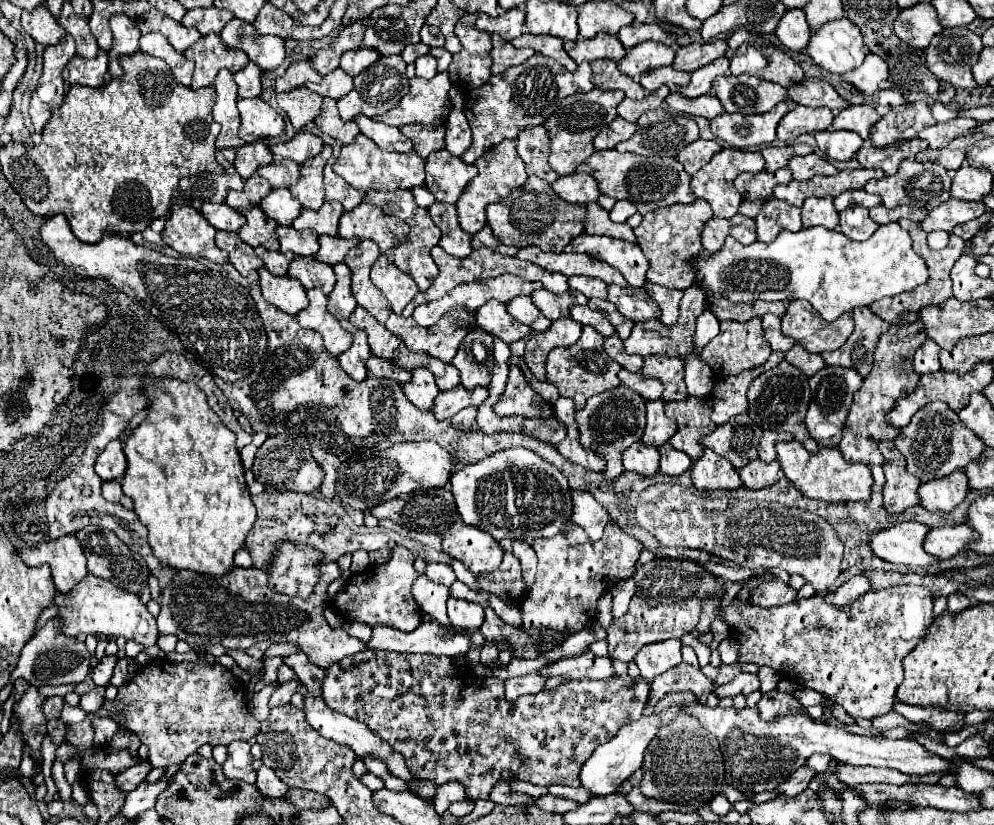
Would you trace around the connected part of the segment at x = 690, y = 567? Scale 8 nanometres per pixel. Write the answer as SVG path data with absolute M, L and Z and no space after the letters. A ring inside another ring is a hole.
M652 559L650 563L642 565L634 577L636 581L636 593L630 601L630 609L626 611L626 615L618 617L612 621L610 629L608 629L608 651L612 659L620 659L620 661L632 661L634 655L638 653L640 647L648 645L648 643L658 643L658 641L666 641L666 639L680 639L684 633L692 633L696 629L700 611L702 611L702 603L708 601L710 597L716 597L718 591L724 589L724 579L716 577L714 573L706 571L702 565L688 561L688 559Z

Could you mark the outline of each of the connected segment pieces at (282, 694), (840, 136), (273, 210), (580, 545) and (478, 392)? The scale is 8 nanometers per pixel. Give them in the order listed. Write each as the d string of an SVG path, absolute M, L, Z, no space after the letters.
M296 679L296 681L288 681L288 683L280 685L280 687L272 693L268 707L272 709L272 707L282 707L282 705L288 705L288 703L290 703L290 697L296 693L296 689L298 689L298 679Z
M822 131L814 133L814 139L818 143L818 149L836 161L848 161L856 155L856 151L862 147L862 139L852 131Z
M286 187L272 189L260 201L260 209L278 225L292 225L292 221L302 213L302 205L298 203L298 199L292 197L292 193Z
M568 521L566 529L550 539L534 539L532 549L538 555L538 573L532 591L522 603L524 629L552 629L556 633L576 633L586 629L596 617L598 597L610 585L626 580L634 573L634 565L644 549L642 543L626 535L614 521L604 529L600 541L590 541L586 533Z
M462 385L452 389L452 391L446 391L446 393L440 393L434 401L434 415L436 419L450 419L454 417L458 411L474 405L474 407L480 407L484 401L486 401L486 395L488 391L484 387L476 387L474 391L468 391L464 389Z

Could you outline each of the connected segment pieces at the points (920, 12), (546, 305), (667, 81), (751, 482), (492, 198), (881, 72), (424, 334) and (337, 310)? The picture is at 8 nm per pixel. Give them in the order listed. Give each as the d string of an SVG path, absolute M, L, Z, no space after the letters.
M918 3L902 9L894 21L894 33L916 49L926 49L930 39L942 31L936 11L930 3Z
M538 289L532 293L532 301L548 319L560 319L568 317L571 306L577 304L575 292L578 291L569 289L562 295L555 295L548 289Z
M658 67L658 69L652 69L640 77L640 85L650 93L662 85L668 85L670 89L678 89L688 83L690 83L690 73L676 71L672 67Z
M760 459L748 463L746 467L742 467L740 479L744 483L746 489L762 489L762 487L770 487L778 481L778 471L780 471L780 463L772 461L772 463L762 463Z
M504 139L500 145L494 147L494 151L484 153L474 165L478 167L478 175L472 179L472 183L466 187L466 191L462 193L462 197L456 203L460 227L470 235L478 233L486 225L486 207L490 203L502 201L506 195L510 195L512 189L524 185L524 181L528 179L528 175L524 171L524 163L516 151L514 139Z
M868 53L866 59L864 59L864 63L862 63L858 69L842 75L842 79L844 79L846 83L854 85L856 89L860 89L862 93L872 95L874 91L878 91L880 81L888 79L888 65L886 65L886 61L880 59L878 55Z
M454 309L448 311L436 325L432 327L420 327L412 317L402 317L392 313L386 321L386 327L400 335L400 339L406 343L406 347L414 353L426 353L430 357L436 357L444 363L450 363L450 359L456 355L460 341L468 333L462 323L472 323L474 313L466 309Z
M338 263L338 265L334 265L334 273L336 273L336 279L338 281L336 281L334 291L328 295L328 311L338 321L344 321L356 309L356 299L350 293L350 277L352 277L352 271L348 269L346 263Z

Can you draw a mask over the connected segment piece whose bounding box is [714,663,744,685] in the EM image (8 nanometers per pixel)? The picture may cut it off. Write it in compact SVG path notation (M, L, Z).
M732 663L732 665L720 665L720 673L718 673L718 677L714 679L714 683L716 685L720 685L722 681L726 683L726 681L732 681L740 671L744 671L744 667L740 665L740 663Z

